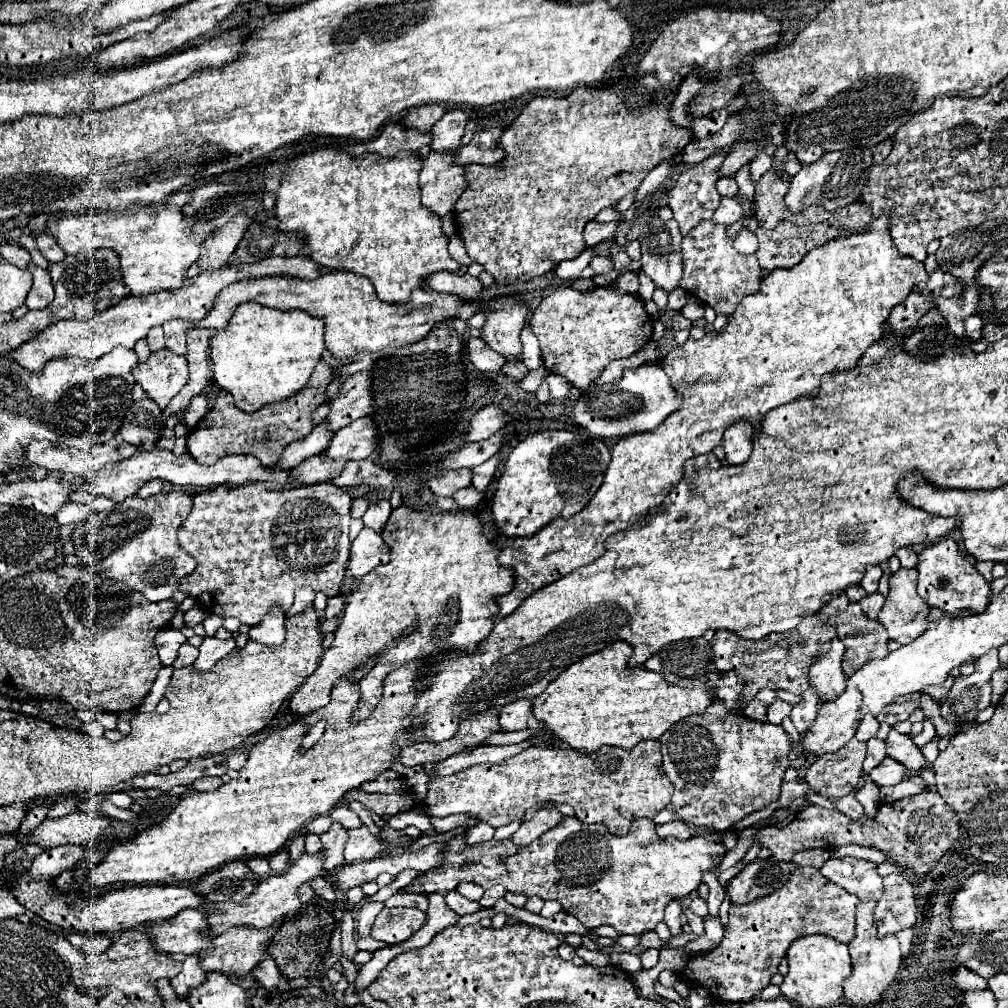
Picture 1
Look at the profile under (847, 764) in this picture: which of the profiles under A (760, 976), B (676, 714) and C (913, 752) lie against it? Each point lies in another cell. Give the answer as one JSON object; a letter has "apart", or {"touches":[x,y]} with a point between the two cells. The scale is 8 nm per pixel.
{"A":"apart","B":"apart","C":"apart"}

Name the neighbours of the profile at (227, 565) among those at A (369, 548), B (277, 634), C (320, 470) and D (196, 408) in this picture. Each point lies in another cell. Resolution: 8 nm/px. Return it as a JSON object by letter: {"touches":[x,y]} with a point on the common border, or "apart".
{"A":{"touches":[348,558]},"B":{"touches":[266,614]},"C":{"touches":[315,483]},"D":"apart"}

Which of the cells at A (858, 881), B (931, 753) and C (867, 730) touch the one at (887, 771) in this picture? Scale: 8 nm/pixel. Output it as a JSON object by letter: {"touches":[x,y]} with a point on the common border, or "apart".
{"A":"apart","B":"apart","C":"apart"}

